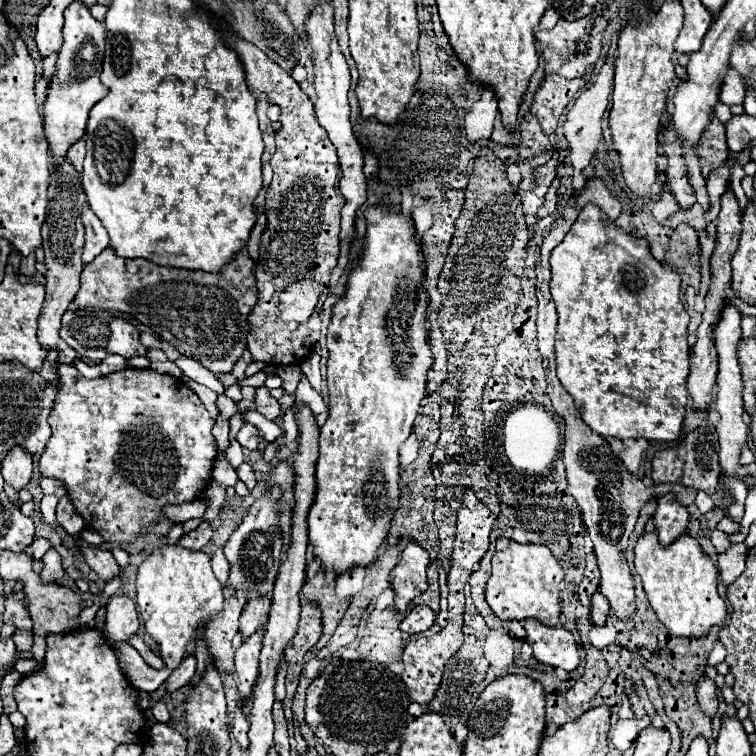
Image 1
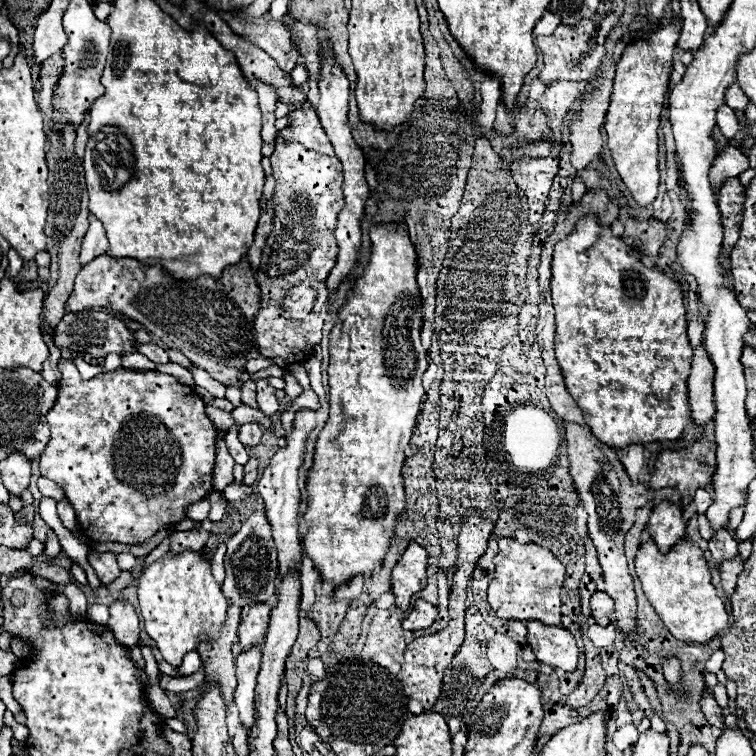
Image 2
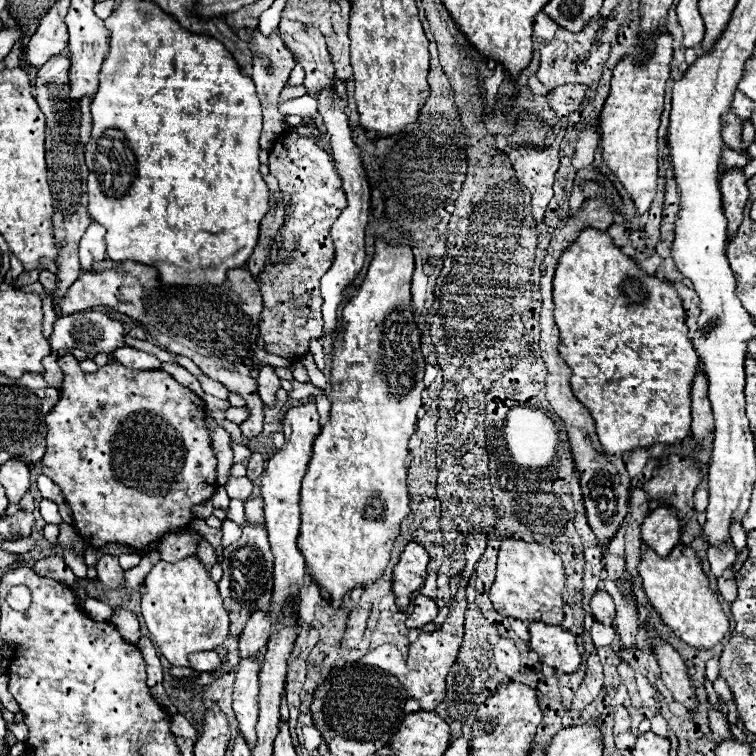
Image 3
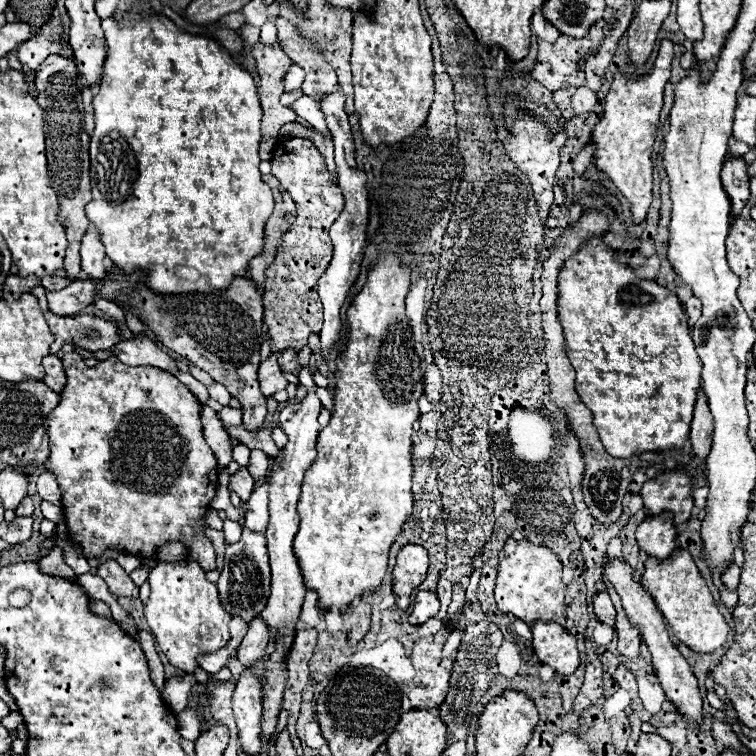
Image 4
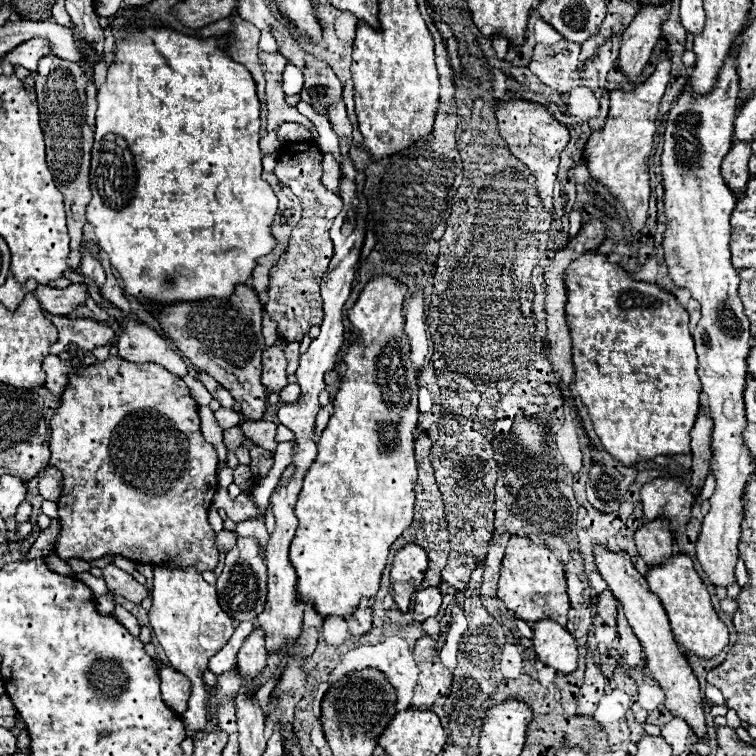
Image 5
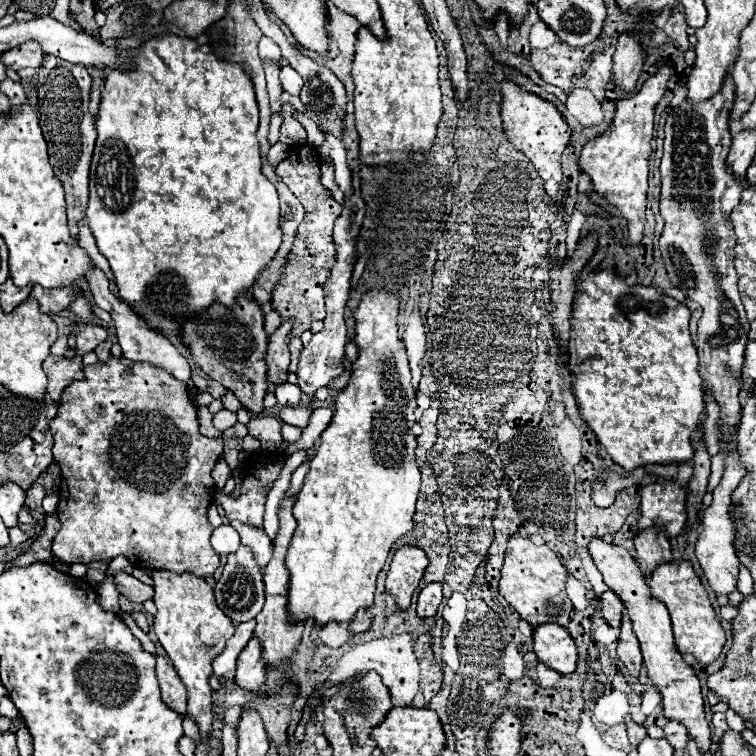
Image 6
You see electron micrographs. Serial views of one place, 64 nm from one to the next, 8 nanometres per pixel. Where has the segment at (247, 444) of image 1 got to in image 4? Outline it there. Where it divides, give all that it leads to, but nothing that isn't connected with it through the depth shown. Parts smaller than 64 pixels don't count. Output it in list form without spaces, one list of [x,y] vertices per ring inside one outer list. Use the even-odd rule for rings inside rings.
[[[112,268],[104,278],[76,280],[70,286],[48,292],[50,312],[56,316],[72,316],[94,304],[96,296],[110,302],[118,300],[120,308],[128,308],[152,332],[152,336],[168,350],[184,360],[190,360],[200,370],[208,372],[214,382],[220,382],[228,392],[242,402],[242,426],[254,432],[262,426],[266,416],[266,398],[258,386],[260,346],[262,346],[262,294],[248,276],[236,276],[226,290],[218,292],[188,292],[188,294],[158,294],[144,286],[146,272],[126,274]]]

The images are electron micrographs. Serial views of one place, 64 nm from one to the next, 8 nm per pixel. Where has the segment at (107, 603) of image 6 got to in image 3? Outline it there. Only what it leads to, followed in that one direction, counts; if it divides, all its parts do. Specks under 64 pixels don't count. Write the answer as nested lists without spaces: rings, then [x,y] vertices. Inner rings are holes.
[[[93,598],[86,599],[84,610],[96,622],[108,622],[113,614],[111,606]]]

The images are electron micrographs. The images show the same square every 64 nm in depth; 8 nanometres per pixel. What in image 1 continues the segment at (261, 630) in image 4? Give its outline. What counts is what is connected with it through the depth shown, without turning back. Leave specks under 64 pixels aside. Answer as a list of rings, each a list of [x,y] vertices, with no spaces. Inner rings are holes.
[[[266,594],[258,596],[254,600],[248,600],[248,604],[244,606],[242,616],[240,616],[240,634],[242,634],[242,638],[252,636],[252,632],[256,632],[256,628],[266,624],[268,608],[270,608],[270,596],[266,596]]]

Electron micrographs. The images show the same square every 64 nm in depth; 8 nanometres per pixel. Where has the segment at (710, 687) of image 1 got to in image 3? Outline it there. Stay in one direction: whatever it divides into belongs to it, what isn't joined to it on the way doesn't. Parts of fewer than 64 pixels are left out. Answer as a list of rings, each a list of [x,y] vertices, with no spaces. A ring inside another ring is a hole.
[[[708,706],[708,720],[710,720],[712,732],[716,732],[720,738],[732,738],[728,720],[726,720],[726,716],[716,706]]]

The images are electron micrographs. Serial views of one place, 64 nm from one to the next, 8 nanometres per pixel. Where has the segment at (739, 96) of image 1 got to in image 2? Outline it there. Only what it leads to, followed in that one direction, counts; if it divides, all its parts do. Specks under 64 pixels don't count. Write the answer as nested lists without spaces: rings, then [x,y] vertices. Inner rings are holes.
[[[734,82],[728,90],[726,90],[726,106],[730,106],[730,108],[734,108],[734,110],[744,110],[746,108],[746,104],[748,104],[748,96],[742,92],[742,88],[740,88],[740,84],[738,82]]]

